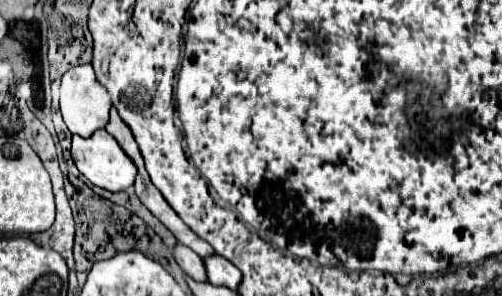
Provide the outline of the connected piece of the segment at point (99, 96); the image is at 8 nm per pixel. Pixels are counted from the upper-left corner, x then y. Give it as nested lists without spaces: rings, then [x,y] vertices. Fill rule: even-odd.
[[[91,64],[75,66],[63,74],[63,78],[61,78],[61,100],[59,102],[61,102],[63,120],[65,120],[71,134],[79,134],[79,136],[87,138],[95,130],[99,130],[107,124],[111,100],[109,100],[109,94],[105,92],[105,88],[97,82],[95,72],[91,70]]]

